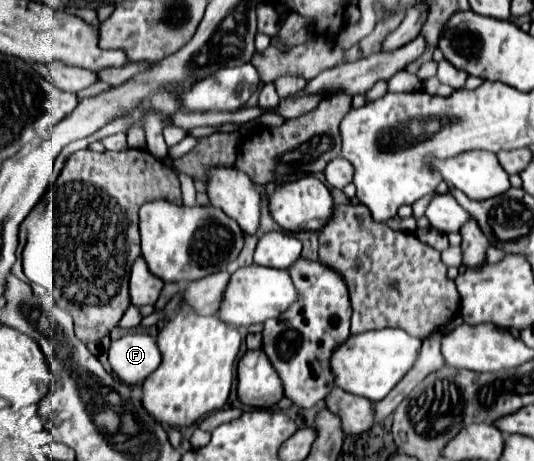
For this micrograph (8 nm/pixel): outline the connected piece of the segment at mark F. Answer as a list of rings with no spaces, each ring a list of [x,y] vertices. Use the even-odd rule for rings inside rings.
[[[129,332],[123,338],[111,342],[109,364],[119,380],[131,386],[143,382],[159,368],[161,352],[149,334]]]

